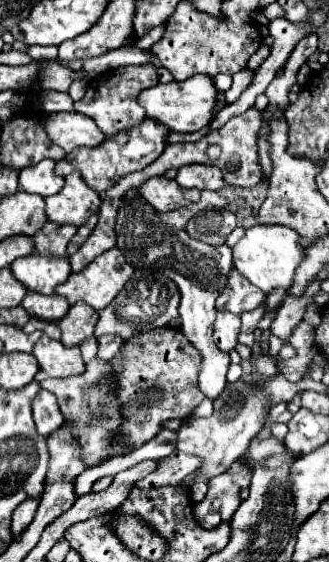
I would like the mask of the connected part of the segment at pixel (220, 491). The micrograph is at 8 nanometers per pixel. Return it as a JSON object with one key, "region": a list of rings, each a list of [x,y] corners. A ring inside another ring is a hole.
{"region":[[[235,460],[235,464],[215,478],[209,478],[209,492],[207,496],[193,504],[195,520],[201,528],[211,530],[223,522],[229,522],[235,514],[235,508],[241,504],[241,488],[249,486],[251,482],[251,468],[243,464],[243,460]]]}

